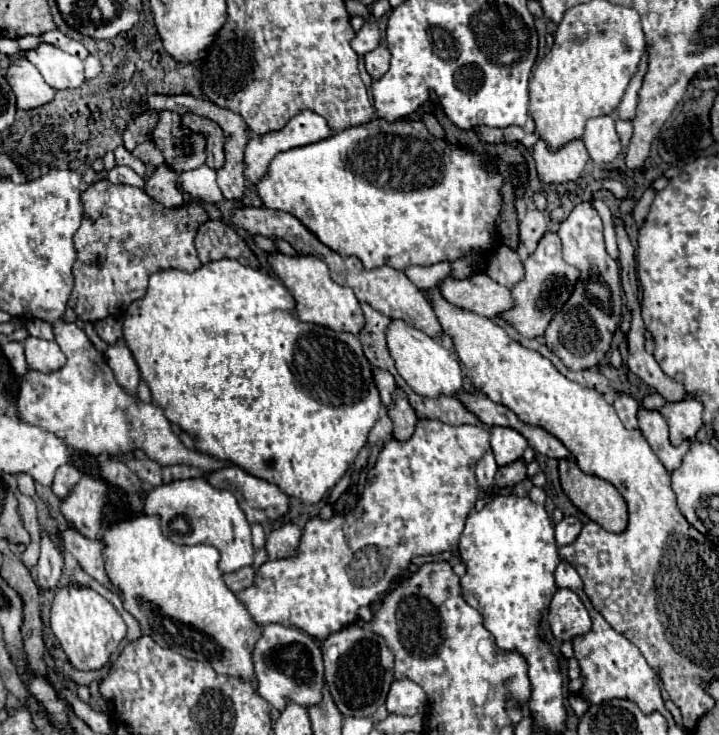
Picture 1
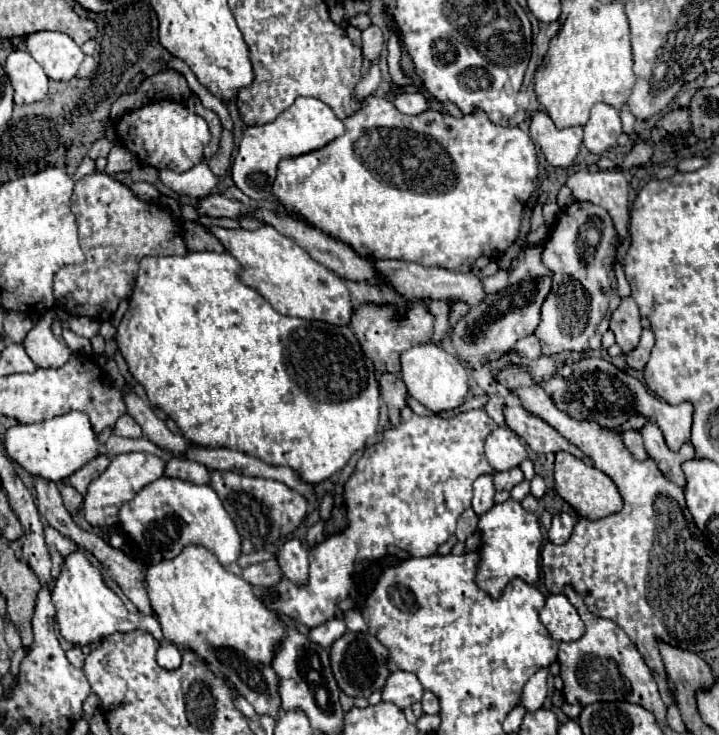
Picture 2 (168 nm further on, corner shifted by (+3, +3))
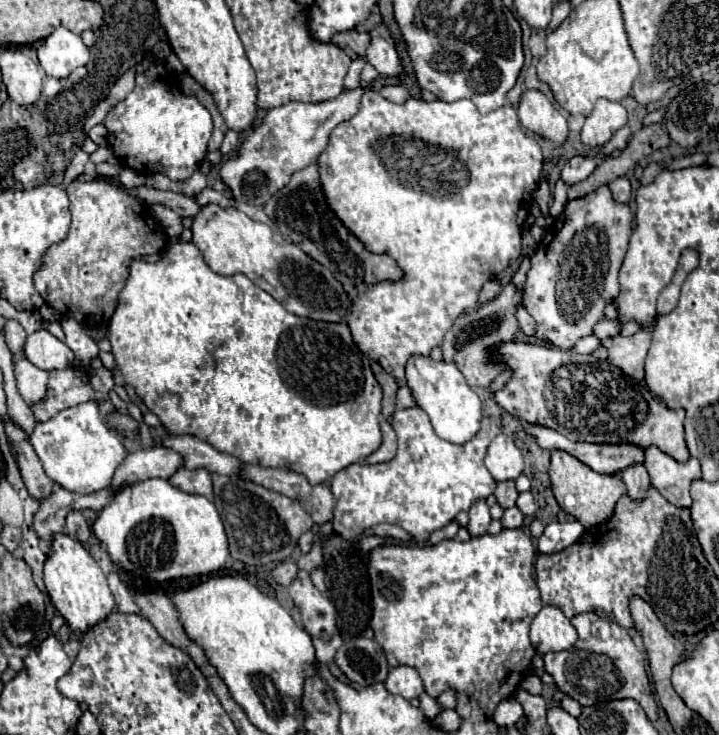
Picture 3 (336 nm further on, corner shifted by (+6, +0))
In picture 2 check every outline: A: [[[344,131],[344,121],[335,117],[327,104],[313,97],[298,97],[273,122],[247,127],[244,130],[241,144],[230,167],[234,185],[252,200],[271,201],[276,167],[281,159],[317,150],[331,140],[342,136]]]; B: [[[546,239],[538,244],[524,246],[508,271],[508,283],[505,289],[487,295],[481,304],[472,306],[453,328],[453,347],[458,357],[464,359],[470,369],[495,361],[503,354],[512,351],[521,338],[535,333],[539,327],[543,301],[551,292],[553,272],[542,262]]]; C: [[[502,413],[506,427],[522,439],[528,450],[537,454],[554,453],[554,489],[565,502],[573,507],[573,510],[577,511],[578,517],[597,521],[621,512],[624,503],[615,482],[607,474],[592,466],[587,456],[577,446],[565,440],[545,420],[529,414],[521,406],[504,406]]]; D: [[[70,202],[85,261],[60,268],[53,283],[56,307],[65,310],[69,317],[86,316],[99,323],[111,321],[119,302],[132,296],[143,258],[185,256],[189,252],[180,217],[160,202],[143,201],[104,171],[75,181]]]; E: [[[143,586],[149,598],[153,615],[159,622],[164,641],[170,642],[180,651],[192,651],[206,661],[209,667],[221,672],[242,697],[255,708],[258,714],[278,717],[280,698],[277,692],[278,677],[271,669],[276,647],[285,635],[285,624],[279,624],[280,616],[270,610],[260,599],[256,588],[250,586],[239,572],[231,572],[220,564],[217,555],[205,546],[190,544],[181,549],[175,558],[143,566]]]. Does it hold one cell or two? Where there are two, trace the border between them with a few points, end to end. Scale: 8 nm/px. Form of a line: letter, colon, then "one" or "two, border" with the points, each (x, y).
A: one
B: one
C: two, border (554, 453), (559, 450), (567, 451), (587, 461)
D: one
E: one

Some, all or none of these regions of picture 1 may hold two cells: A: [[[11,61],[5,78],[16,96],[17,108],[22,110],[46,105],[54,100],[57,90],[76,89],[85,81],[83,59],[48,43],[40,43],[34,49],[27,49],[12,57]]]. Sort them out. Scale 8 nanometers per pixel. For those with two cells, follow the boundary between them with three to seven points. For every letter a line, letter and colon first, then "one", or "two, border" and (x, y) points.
A: two, border (21, 53), (39, 72), (56, 90)

